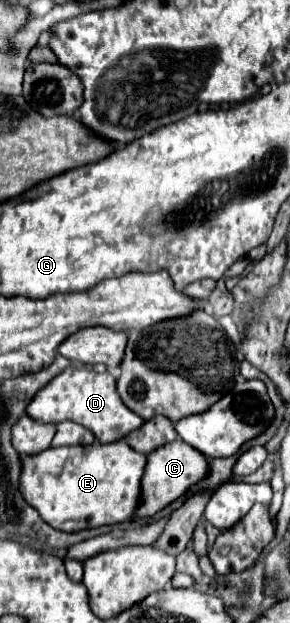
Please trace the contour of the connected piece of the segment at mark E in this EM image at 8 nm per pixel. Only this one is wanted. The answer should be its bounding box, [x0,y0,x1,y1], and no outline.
[21,440,147,532]

